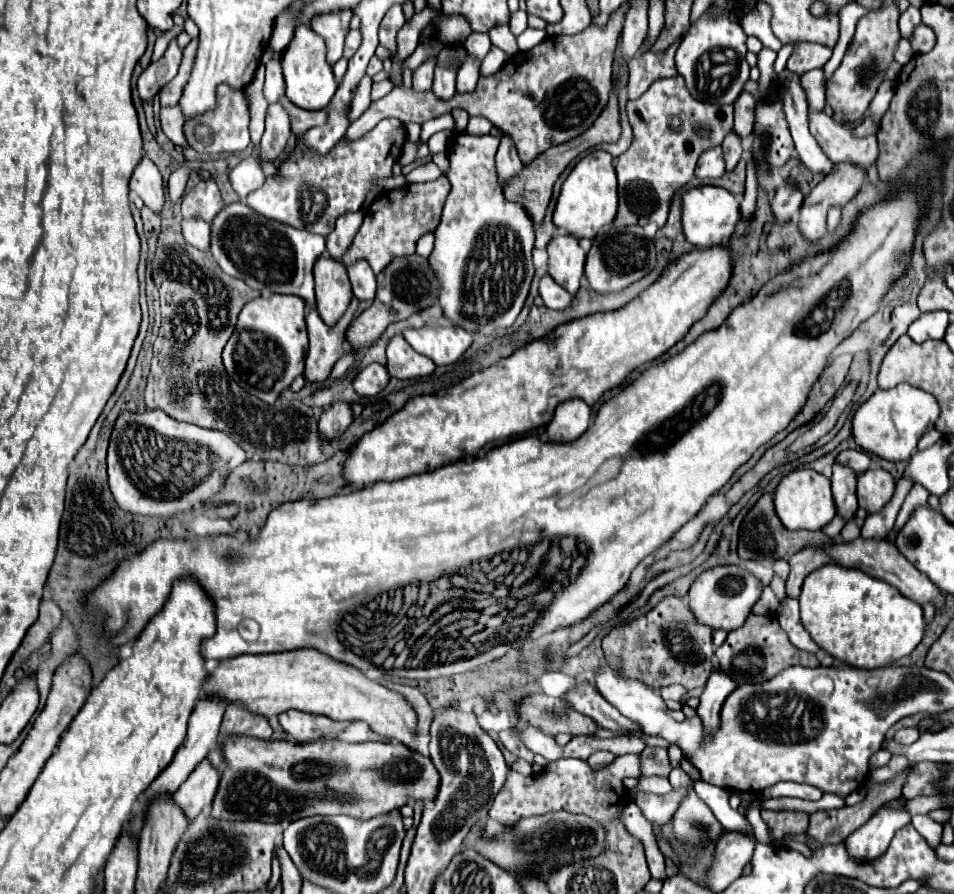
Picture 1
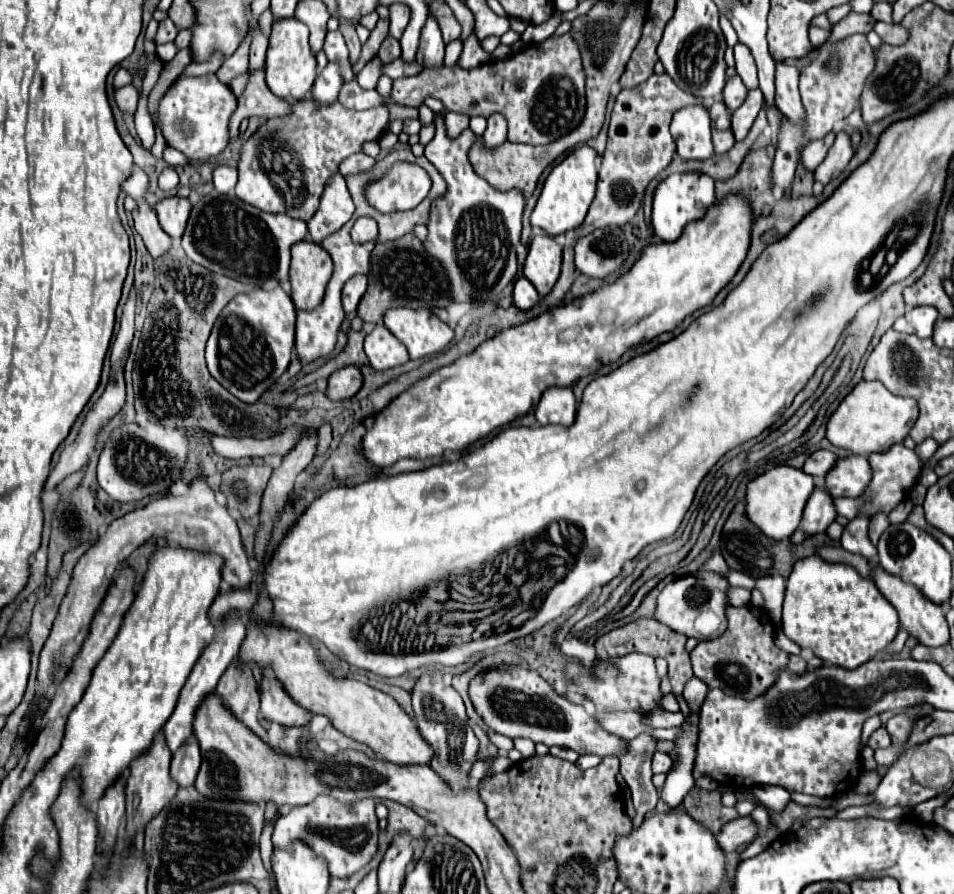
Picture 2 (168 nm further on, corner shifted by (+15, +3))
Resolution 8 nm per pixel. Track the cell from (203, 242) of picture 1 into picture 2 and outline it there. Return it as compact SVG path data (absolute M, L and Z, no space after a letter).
M177 195L165 197L165 199L157 201L157 205L155 205L155 213L157 213L157 219L161 223L161 229L169 237L173 237L173 241L181 239L189 211L191 211L191 201L177 197Z

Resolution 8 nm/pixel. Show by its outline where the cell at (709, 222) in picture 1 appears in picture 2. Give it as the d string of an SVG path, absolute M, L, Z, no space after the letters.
M673 173L667 179L663 179L653 195L653 215L651 215L651 227L655 237L663 241L675 241L687 223L697 221L705 215L707 207L715 203L715 191L713 191L713 179L705 173Z

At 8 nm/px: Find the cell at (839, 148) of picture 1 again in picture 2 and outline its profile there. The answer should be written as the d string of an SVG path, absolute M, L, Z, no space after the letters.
M775 61L775 105L777 109L791 117L795 123L803 123L805 113L801 107L801 97L799 97L799 69L793 65L787 65L785 61Z

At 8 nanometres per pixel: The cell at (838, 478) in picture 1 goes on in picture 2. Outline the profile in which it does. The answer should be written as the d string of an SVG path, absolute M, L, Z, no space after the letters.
M819 485L819 487L815 487L815 491L811 493L811 497L805 505L799 529L807 535L825 533L825 529L835 521L835 517L837 517L837 513L835 513L835 507L833 507L833 499Z

